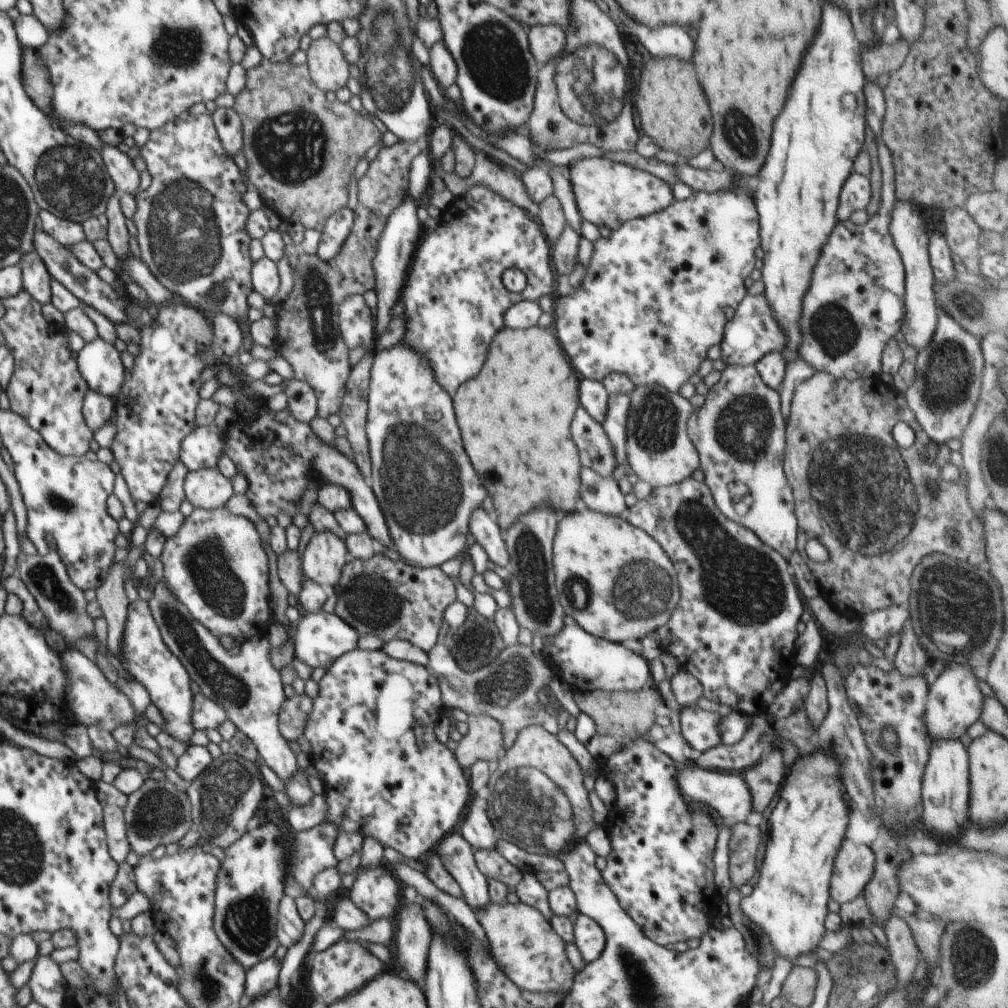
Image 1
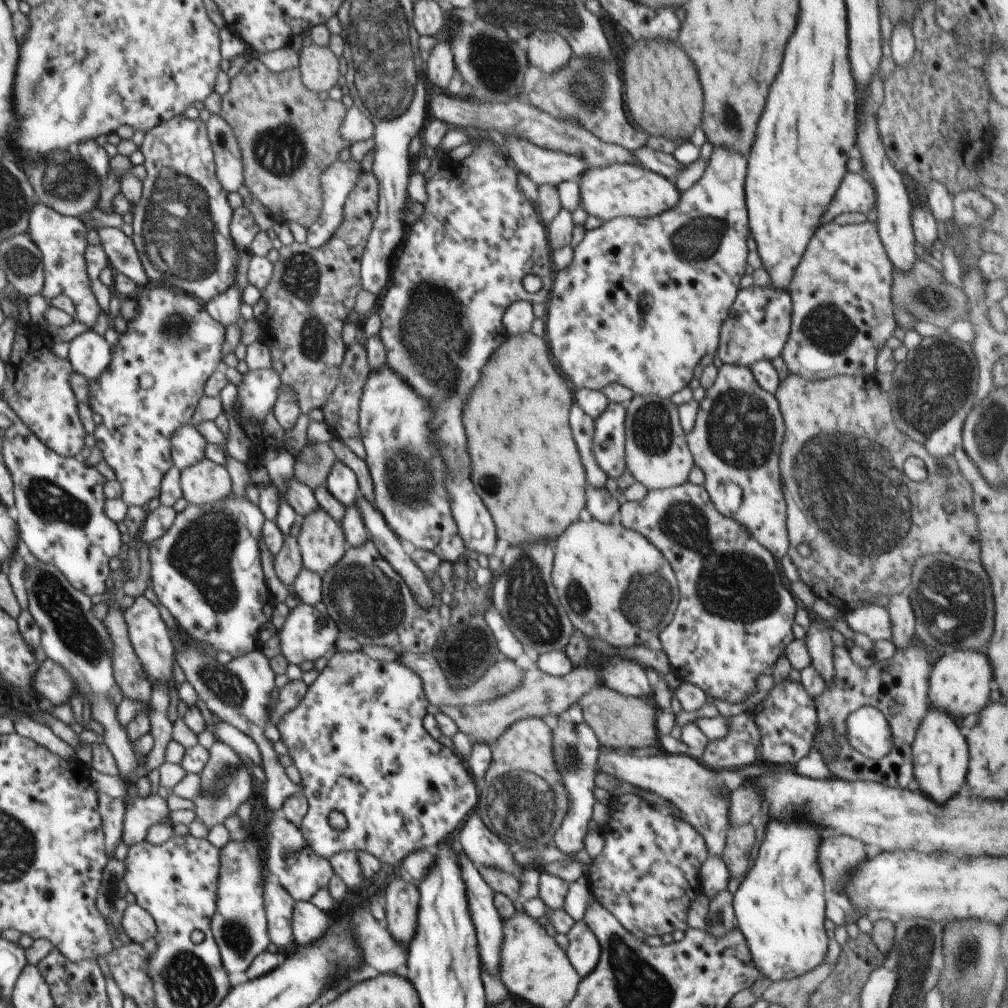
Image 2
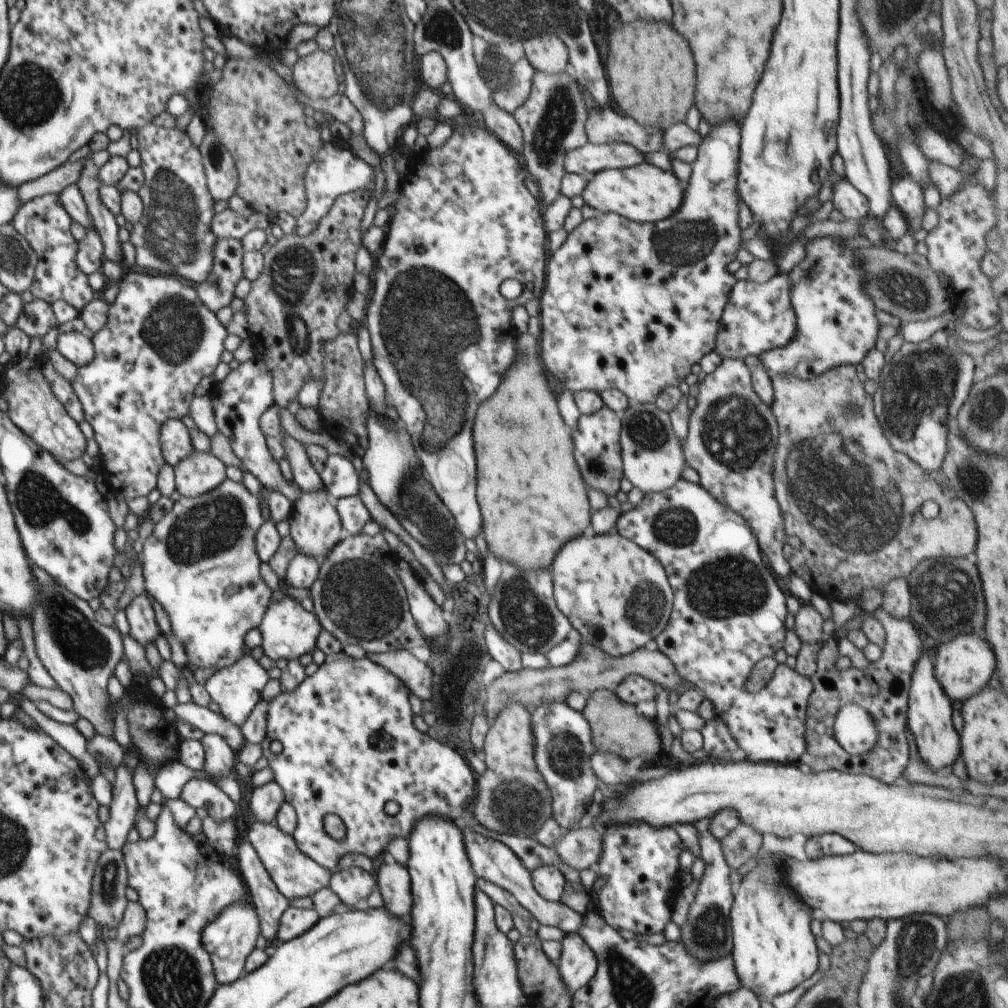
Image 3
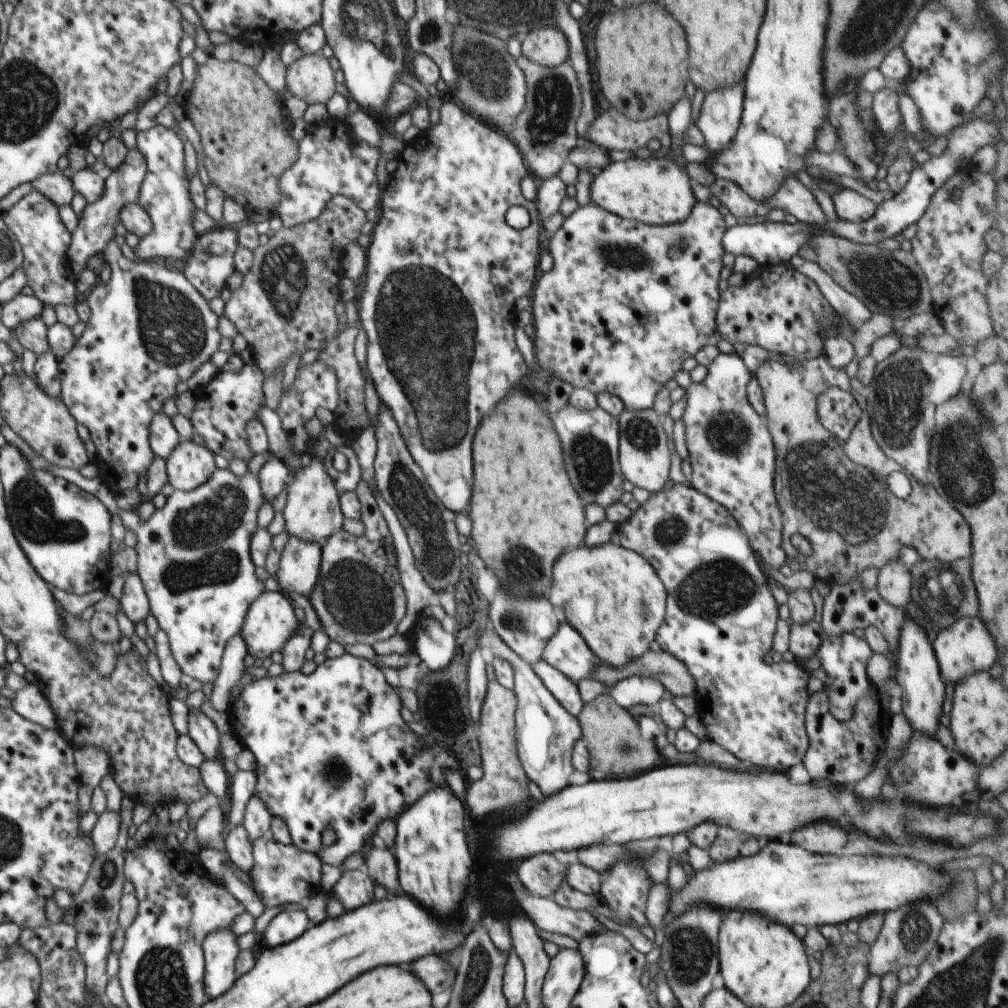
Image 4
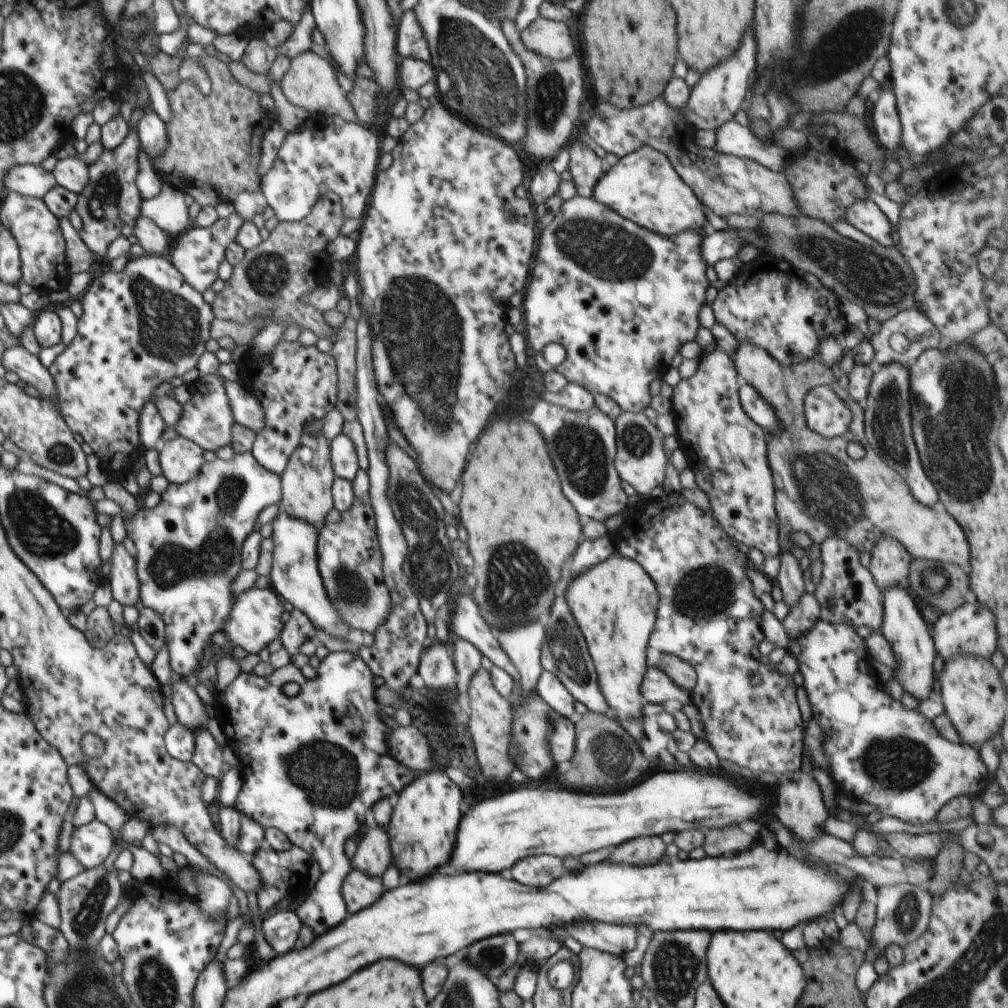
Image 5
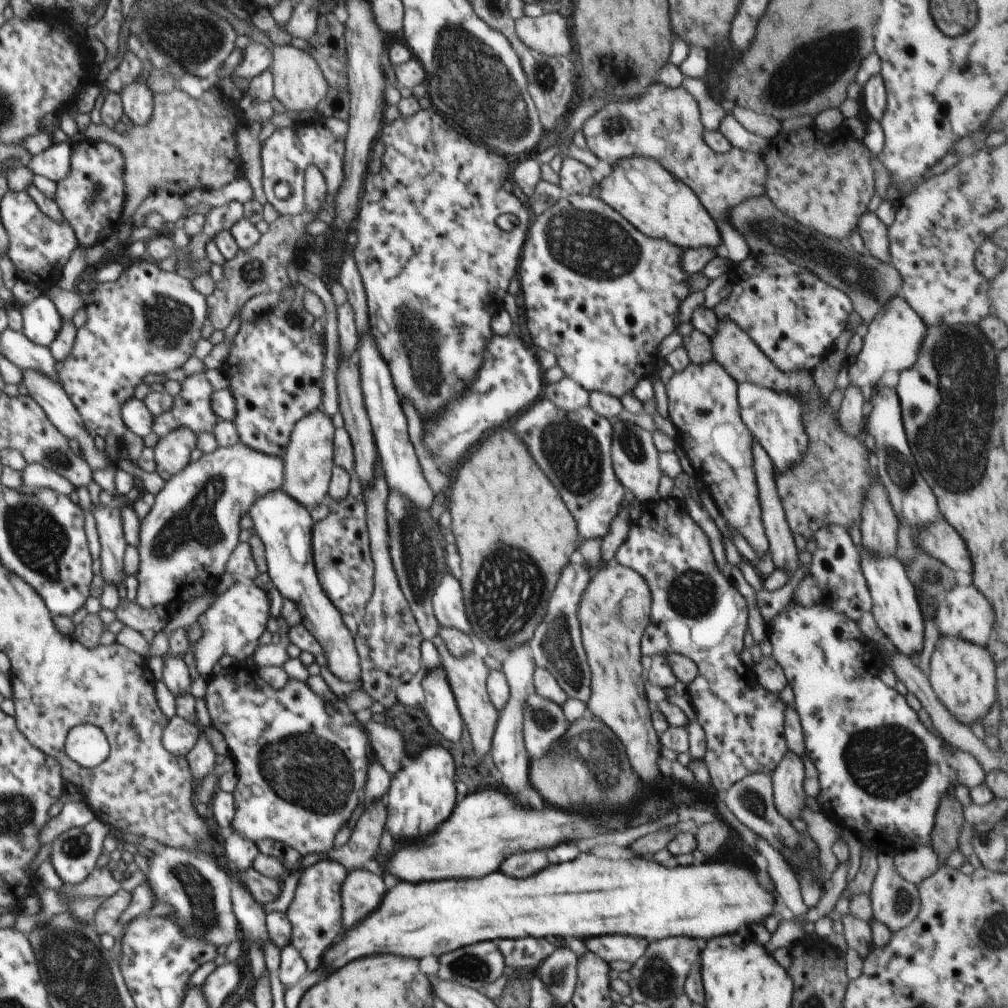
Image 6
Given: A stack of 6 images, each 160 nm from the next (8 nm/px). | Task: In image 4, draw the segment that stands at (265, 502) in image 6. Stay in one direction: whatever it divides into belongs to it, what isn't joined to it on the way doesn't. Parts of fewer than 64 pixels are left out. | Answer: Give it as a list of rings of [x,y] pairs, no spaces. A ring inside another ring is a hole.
[[[289,534],[275,575],[281,592],[310,599],[320,577],[321,546]]]

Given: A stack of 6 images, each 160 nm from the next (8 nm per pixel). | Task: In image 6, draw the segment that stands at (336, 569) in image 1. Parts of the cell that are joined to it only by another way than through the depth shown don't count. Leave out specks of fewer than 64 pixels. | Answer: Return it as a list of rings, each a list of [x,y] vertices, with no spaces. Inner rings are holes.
[[[320,408],[300,419],[291,432],[291,437],[284,454],[284,480],[282,490],[297,500],[302,506],[310,509],[322,504],[329,497],[329,482],[331,481],[333,462],[333,436],[335,433],[332,419],[326,416]]]

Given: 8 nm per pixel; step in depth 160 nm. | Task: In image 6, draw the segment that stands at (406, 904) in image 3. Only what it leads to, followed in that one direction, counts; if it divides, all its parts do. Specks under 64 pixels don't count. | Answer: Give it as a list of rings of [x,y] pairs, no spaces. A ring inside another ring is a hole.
[[[386,801],[366,802],[365,810],[358,820],[350,840],[342,847],[330,851],[328,856],[340,862],[349,871],[362,869],[366,862],[379,854],[380,838],[387,819]]]

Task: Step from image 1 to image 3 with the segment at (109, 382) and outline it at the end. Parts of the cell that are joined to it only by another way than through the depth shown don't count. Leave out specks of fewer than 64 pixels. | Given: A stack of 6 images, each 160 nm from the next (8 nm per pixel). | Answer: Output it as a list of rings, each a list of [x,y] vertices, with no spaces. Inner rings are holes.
[[[72,331],[60,334],[56,349],[76,367],[90,365],[95,356],[91,336],[86,331]]]

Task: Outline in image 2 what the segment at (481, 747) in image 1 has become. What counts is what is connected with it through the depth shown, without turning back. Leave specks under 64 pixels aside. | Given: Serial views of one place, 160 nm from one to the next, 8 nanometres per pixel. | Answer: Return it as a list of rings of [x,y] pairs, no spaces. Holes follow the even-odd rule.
[[[596,664],[573,666],[572,670],[564,676],[553,676],[542,672],[536,666],[531,666],[524,671],[524,678],[522,678],[520,686],[516,686],[514,690],[492,700],[492,702],[484,702],[477,706],[446,705],[439,708],[444,715],[455,722],[459,731],[466,734],[472,743],[486,742],[486,744],[492,745],[510,724],[522,720],[522,718],[537,717],[542,720],[551,720],[554,716],[565,715],[572,704],[575,704],[598,684],[602,684],[602,680],[600,680],[600,666],[596,666]]]

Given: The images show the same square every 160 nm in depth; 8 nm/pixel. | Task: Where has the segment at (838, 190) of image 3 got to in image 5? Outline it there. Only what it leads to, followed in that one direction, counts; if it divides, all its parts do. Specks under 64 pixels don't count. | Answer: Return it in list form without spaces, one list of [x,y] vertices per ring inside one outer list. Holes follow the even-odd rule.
[[[866,197],[847,208],[845,220],[882,246],[892,246],[892,225],[878,205]]]

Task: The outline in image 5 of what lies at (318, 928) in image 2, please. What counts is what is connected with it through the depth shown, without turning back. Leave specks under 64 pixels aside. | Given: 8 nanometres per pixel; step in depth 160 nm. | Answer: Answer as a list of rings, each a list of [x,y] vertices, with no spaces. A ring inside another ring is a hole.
[[[282,911],[263,919],[262,934],[277,955],[295,948],[301,929],[301,920],[294,911]]]

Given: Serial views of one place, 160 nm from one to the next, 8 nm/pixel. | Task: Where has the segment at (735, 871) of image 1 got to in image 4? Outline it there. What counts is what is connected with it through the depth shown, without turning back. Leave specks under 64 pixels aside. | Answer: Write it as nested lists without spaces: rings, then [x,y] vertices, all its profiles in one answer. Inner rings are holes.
[[[719,827],[716,840],[707,851],[713,863],[758,854],[758,840],[732,828]]]

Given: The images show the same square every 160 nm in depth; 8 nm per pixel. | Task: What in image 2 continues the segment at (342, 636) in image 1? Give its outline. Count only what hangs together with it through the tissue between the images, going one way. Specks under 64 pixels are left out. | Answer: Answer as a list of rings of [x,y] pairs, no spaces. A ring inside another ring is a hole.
[[[299,603],[290,610],[285,622],[277,630],[278,642],[280,642],[280,654],[291,664],[300,665],[306,661],[317,661],[318,658],[329,657],[336,651],[336,638],[340,635],[338,626],[327,613],[321,613],[308,604]]]

